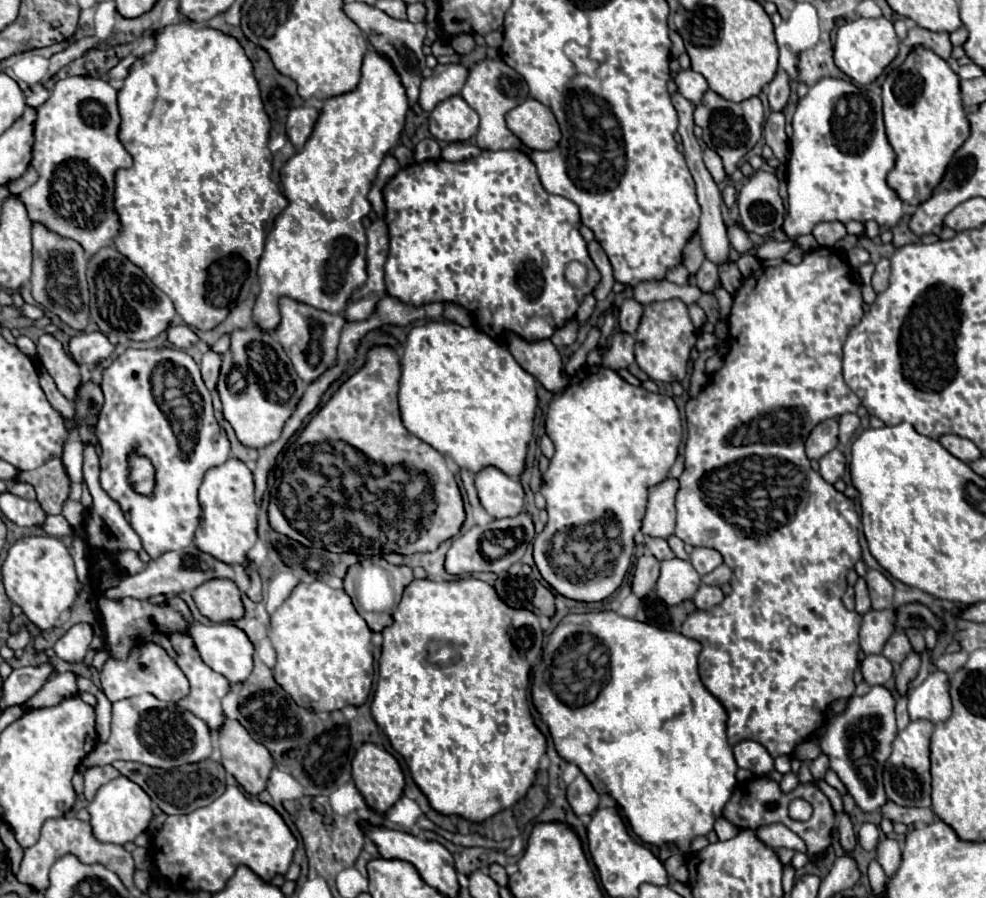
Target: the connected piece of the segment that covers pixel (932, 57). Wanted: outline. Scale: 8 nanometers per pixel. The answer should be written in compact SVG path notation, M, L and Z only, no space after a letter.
M915 45L903 65L885 77L881 87L887 139L897 155L887 183L905 203L919 205L927 201L931 189L943 179L953 153L969 137L969 121L961 103L959 77L937 53Z

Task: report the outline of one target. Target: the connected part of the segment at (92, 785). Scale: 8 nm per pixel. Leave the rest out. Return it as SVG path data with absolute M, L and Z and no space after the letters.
M105 765L105 767L91 767L85 771L85 797L87 801L91 801L97 793L97 789L101 785L105 785L107 781L119 777L119 771L113 765Z

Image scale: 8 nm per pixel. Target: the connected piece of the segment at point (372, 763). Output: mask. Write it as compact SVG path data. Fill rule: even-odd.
M363 743L351 765L353 783L373 811L385 813L399 799L399 793L403 793L405 781L399 761L385 749Z

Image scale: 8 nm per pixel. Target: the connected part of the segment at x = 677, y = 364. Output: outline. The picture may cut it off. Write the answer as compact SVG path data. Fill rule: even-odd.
M669 299L669 301L657 301L651 305L645 305L641 325L635 333L637 365L653 381L667 381L667 383L681 381L687 373L689 351L695 347L695 341L697 341L697 329L693 327L687 313L687 305L683 301Z

